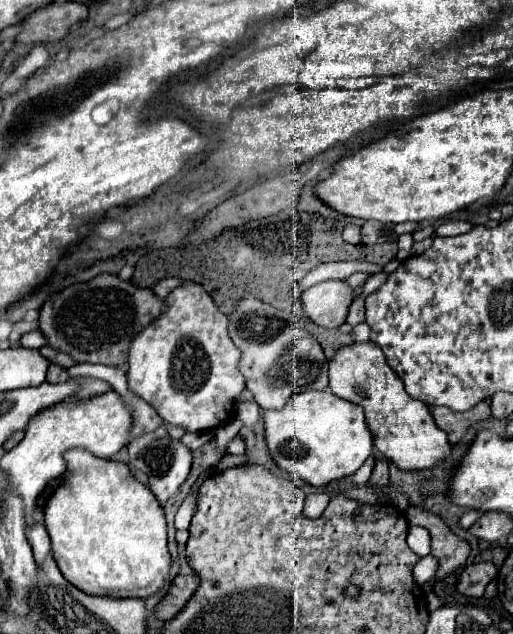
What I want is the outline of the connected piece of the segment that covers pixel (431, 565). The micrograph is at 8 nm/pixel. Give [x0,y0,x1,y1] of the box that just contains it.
[413,554,438,584]

